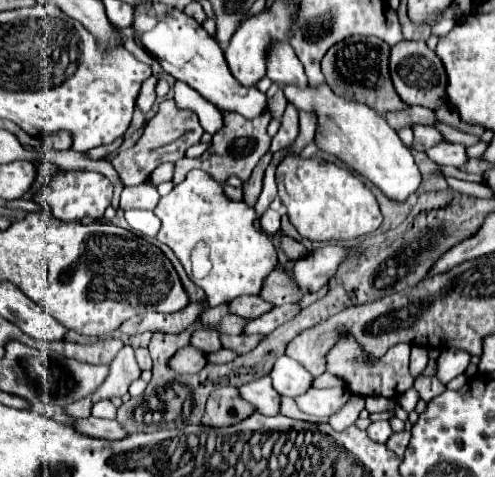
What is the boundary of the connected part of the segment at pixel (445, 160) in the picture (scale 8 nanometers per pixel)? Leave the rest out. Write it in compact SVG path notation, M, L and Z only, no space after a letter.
M438 143L434 145L430 151L426 151L426 155L438 163L438 165L452 165L452 167L462 167L464 163L468 163L468 155L466 155L466 147L460 143Z

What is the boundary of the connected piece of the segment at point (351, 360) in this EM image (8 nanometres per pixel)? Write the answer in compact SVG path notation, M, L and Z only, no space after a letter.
M344 335L326 355L326 371L336 375L338 379L344 381L344 387L352 395L362 395L362 397L372 397L372 395L382 395L382 397L398 397L404 391L408 391L414 383L412 375L408 373L408 357L410 357L410 345L400 343L392 345L386 355L378 359L368 359L368 353L362 349L362 345L354 339L354 335Z

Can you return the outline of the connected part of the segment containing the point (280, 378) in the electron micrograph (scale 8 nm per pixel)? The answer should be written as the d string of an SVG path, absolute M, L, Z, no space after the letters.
M282 355L274 363L274 367L270 371L270 379L278 393L282 393L286 397L294 397L294 395L308 391L314 377L306 369L302 369L300 363Z

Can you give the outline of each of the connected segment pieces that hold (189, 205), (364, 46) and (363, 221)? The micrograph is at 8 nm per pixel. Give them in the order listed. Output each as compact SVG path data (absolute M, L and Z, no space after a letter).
M190 171L166 197L160 197L154 213L162 221L156 239L176 253L188 277L206 291L208 305L230 303L242 295L258 295L262 279L278 263L272 241L254 227L254 209L242 201L230 201L222 185L204 171Z
M352 35L328 49L328 53L322 59L322 73L326 77L328 87L336 95L364 103L364 105L372 107L376 113L386 115L390 111L408 109L408 105L394 91L388 63L390 63L390 45L388 43L384 43L382 39L376 39L376 37Z
M286 157L276 169L278 197L288 209L296 231L310 241L352 241L372 233L382 223L376 197L354 171L318 157Z

